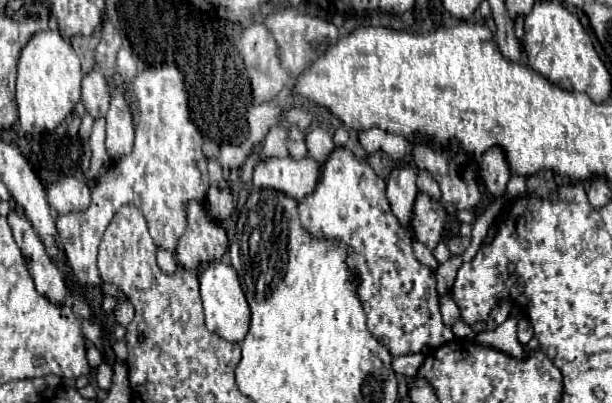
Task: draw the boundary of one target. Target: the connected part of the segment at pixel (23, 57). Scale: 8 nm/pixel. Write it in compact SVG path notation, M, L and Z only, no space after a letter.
M46 30L30 38L30 42L20 52L18 62L18 80L16 80L16 102L18 102L18 120L22 130L31 136L46 136L46 130L62 124L74 110L74 104L80 100L80 80L82 68L80 58L58 32Z

